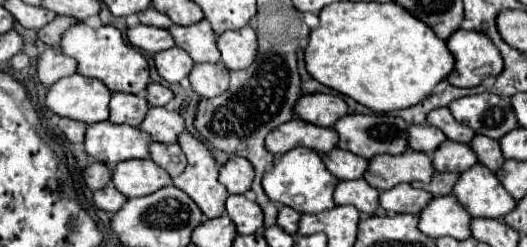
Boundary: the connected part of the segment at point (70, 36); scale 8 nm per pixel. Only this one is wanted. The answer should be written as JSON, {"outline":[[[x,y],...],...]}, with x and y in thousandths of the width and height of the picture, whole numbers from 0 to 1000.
{"outline":[[[140,93],[133,117],[121,126],[114,158],[114,198],[121,223],[144,239],[148,287],[159,312],[175,312],[194,328],[213,377],[254,377],[269,385],[281,344],[281,247],[258,190],[247,190],[239,158],[228,142],[220,109],[194,101],[186,117],[167,109],[163,93]]]}

